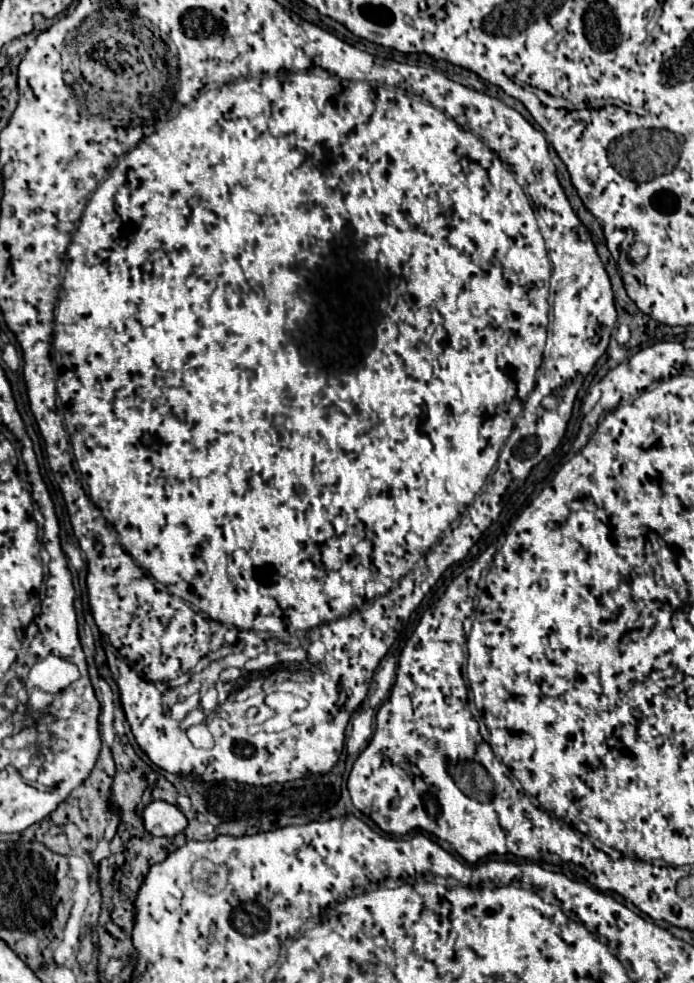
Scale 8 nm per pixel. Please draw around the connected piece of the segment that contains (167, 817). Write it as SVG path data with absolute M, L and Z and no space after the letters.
M151 802L143 812L143 822L153 836L175 836L187 826L183 812L169 802Z

